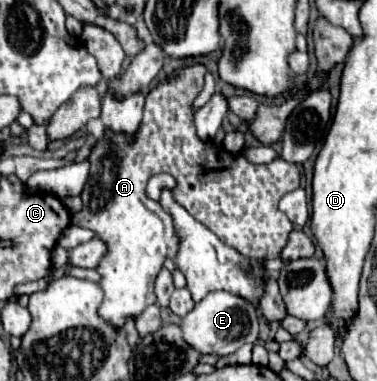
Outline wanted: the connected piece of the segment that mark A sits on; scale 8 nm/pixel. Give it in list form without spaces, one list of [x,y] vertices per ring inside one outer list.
[[[194,63],[172,71],[166,81],[158,83],[146,95],[144,117],[136,133],[124,135],[106,129],[102,143],[96,141],[90,151],[88,157],[90,177],[80,195],[84,207],[80,213],[72,215],[72,223],[96,231],[96,235],[108,243],[108,255],[98,265],[98,273],[102,275],[100,285],[104,291],[104,301],[98,313],[114,327],[122,327],[126,317],[138,317],[148,305],[156,303],[154,295],[156,275],[160,273],[164,259],[166,257],[174,259],[178,253],[180,237],[174,231],[172,215],[168,215],[168,211],[164,211],[164,207],[160,207],[158,201],[152,201],[146,195],[146,183],[156,173],[170,173],[172,177],[176,177],[176,187],[172,189],[176,203],[180,203],[196,221],[206,225],[214,235],[218,235],[226,245],[234,247],[242,255],[252,259],[278,259],[280,251],[288,243],[292,223],[278,209],[278,201],[282,199],[282,195],[294,191],[300,185],[300,169],[296,167],[296,163],[288,163],[280,157],[276,157],[272,163],[256,165],[248,161],[244,151],[230,153],[222,145],[216,145],[214,141],[200,139],[194,127],[192,103],[204,87],[204,75],[206,75],[204,63]]]

